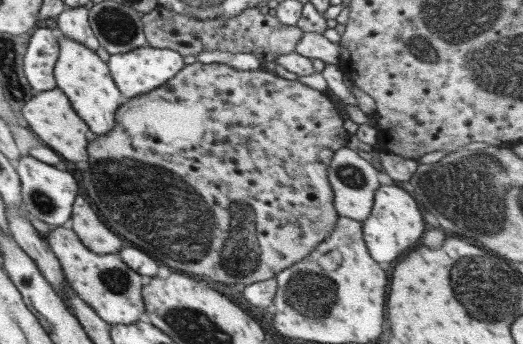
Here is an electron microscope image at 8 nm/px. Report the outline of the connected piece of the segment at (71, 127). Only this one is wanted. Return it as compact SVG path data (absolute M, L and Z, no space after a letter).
M58 87L46 92L40 92L30 98L21 110L21 122L34 135L36 135L45 146L50 146L56 154L64 160L70 160L75 165L85 165L87 160L86 131L87 126L76 116L66 96Z

